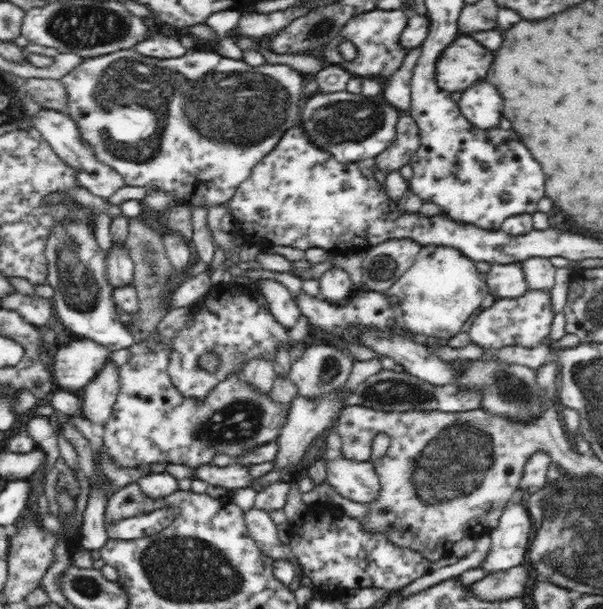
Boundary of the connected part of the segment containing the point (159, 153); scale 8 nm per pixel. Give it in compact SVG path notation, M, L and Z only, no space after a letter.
M133 48L113 51L106 55L87 58L62 77L60 82L62 82L62 85L66 88L66 94L68 94L68 111L65 114L78 124L82 133L82 140L92 144L99 160L122 175L126 185L165 190L176 198L178 204L184 204L192 211L196 206L209 208L226 203L234 195L235 189L249 177L251 169L259 161L262 161L268 153L274 151L274 146L278 143L281 135L290 126L299 123L298 113L303 108L300 107L300 93L303 93L304 88L304 75L302 73L294 71L288 65L250 67L244 61L230 59L230 57L226 59L226 57L220 57L218 53L210 53L210 51L185 53L176 57L176 59L152 59L152 57L138 53Z

